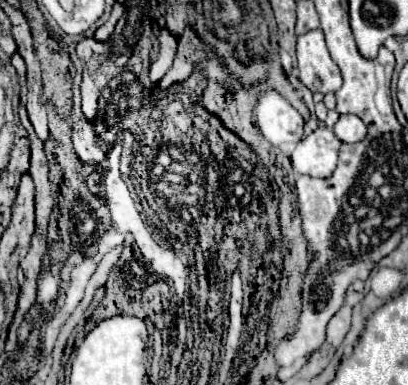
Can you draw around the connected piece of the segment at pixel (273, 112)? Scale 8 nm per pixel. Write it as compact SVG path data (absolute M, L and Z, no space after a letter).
M275 89L265 91L257 99L253 113L263 137L271 145L281 147L285 143L297 143L303 137L303 117Z

